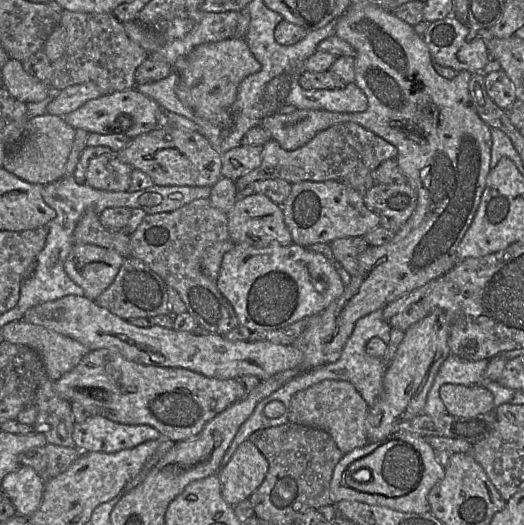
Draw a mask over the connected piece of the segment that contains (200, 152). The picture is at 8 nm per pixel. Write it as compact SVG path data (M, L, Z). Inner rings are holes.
M156 128L133 138L126 148L117 153L117 156L123 163L146 173L158 186L213 187L222 177L222 155L199 131Z

